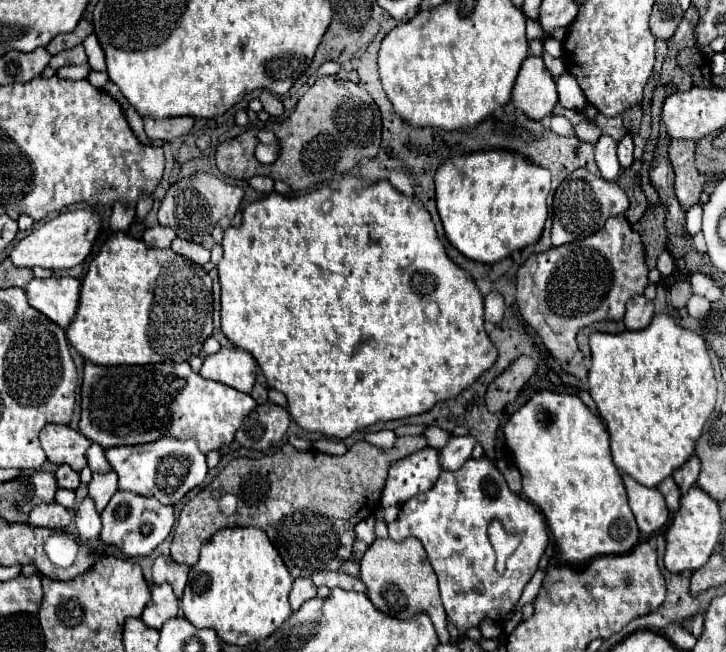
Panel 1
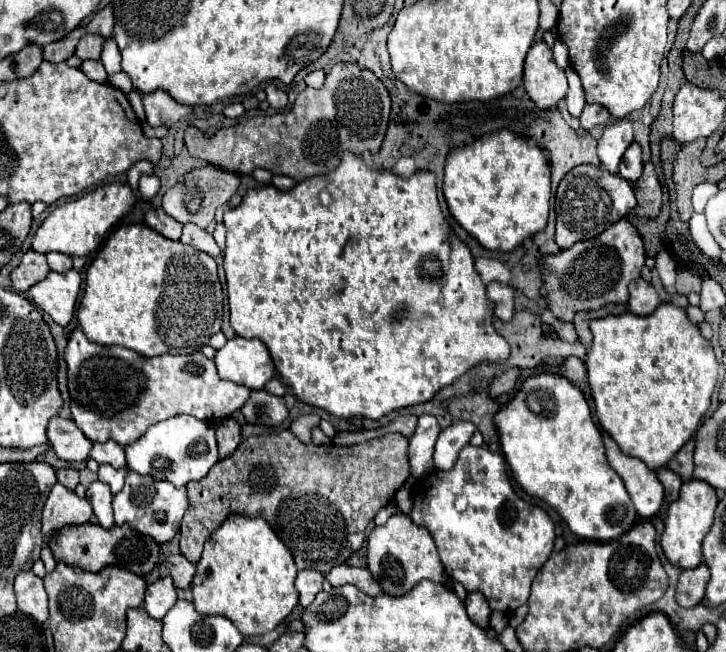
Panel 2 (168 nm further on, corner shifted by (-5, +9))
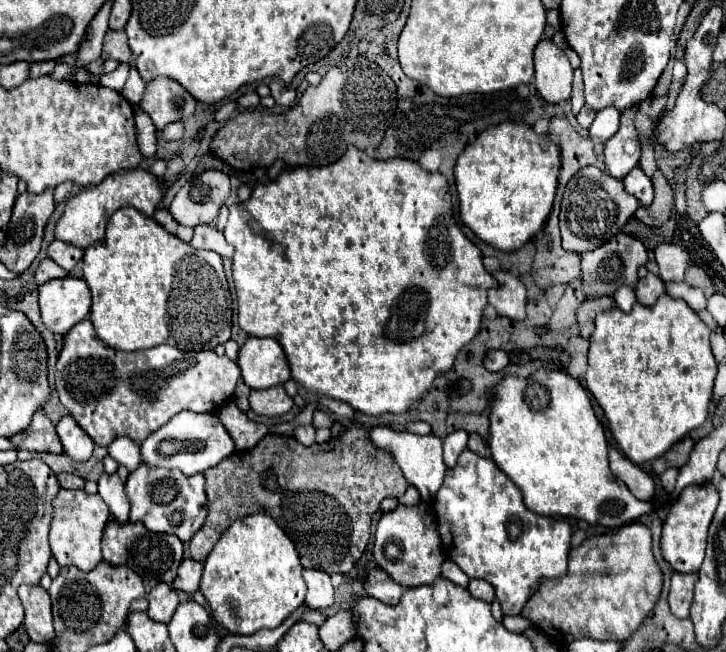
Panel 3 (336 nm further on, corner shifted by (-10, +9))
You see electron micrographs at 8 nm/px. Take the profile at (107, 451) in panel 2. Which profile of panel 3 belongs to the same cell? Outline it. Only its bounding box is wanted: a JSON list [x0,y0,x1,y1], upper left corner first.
[108,436,142,472]

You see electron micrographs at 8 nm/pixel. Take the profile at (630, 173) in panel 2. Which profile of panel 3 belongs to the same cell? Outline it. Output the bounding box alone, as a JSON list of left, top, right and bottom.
[622,166,654,206]

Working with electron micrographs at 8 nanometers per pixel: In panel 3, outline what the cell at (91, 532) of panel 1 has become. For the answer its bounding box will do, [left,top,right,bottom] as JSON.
[98,474,130,522]

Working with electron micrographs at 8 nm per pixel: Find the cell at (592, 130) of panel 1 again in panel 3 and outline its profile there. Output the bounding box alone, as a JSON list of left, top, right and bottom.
[576,106,596,128]

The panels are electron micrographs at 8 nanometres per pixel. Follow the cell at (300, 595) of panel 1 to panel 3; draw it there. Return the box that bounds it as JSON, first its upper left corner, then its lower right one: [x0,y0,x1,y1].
[304,570,334,610]

